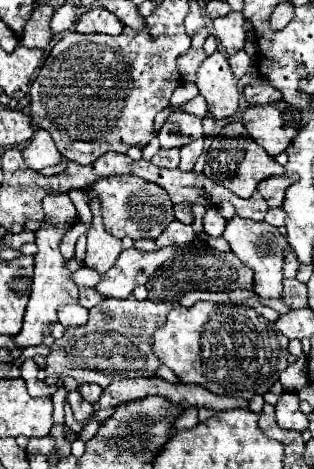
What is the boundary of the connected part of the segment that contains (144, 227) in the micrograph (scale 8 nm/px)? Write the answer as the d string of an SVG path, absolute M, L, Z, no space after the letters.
M122 174L122 176L100 178L100 180L96 180L96 184L86 188L86 196L88 196L88 204L92 204L94 200L100 202L104 230L120 240L124 236L128 236L132 240L138 240L138 238L156 240L168 228L168 224L176 220L174 202L164 192L164 188L160 188L158 184L152 184L148 180L142 180L138 176Z

